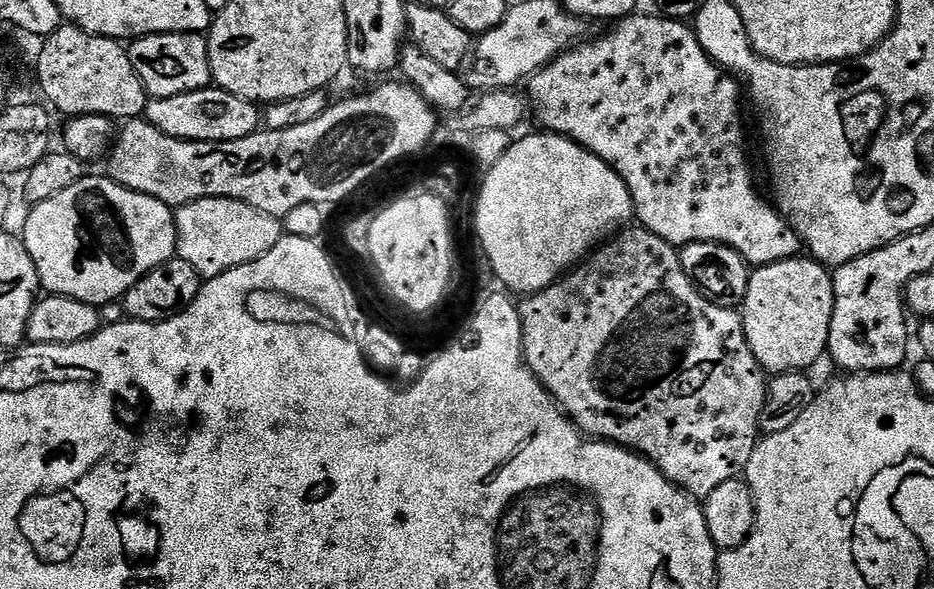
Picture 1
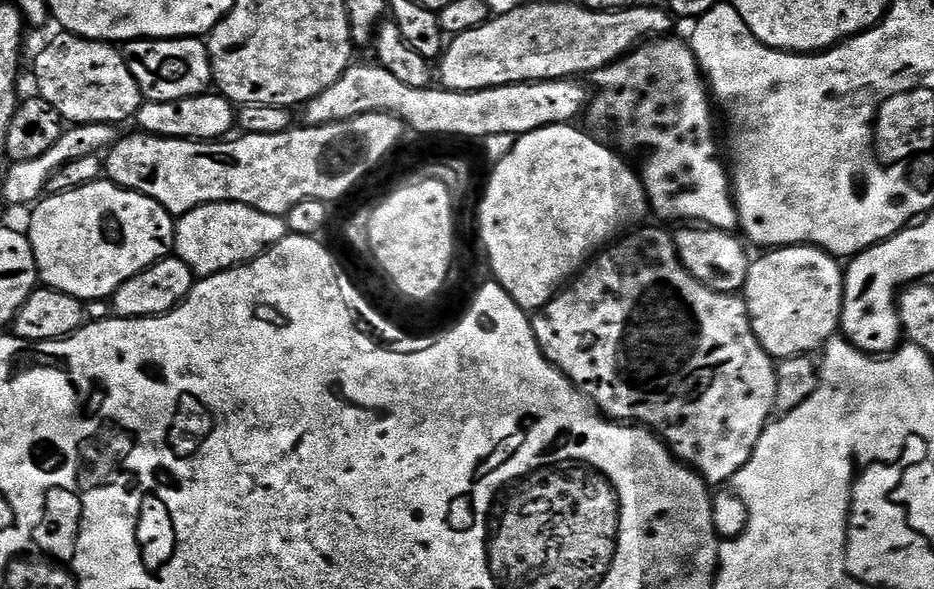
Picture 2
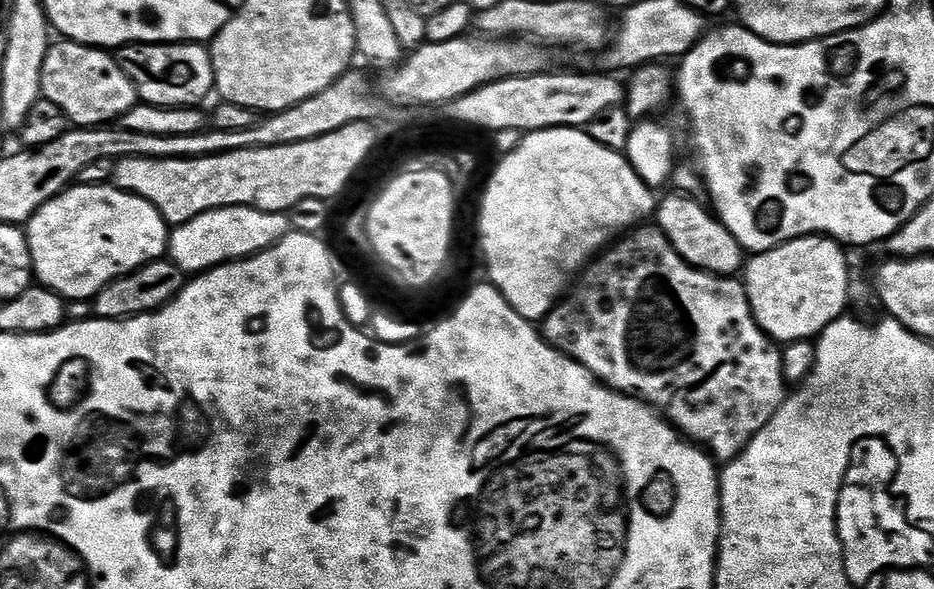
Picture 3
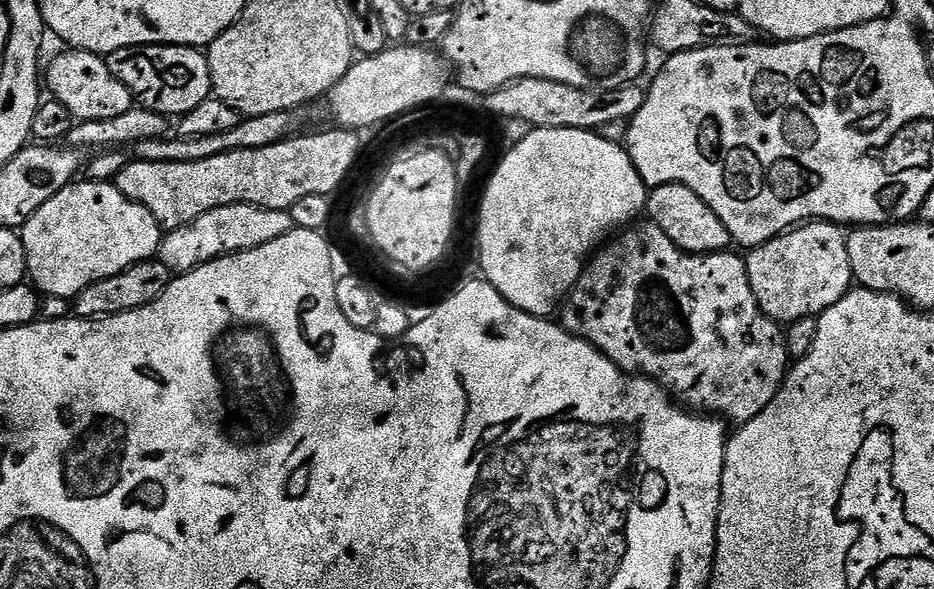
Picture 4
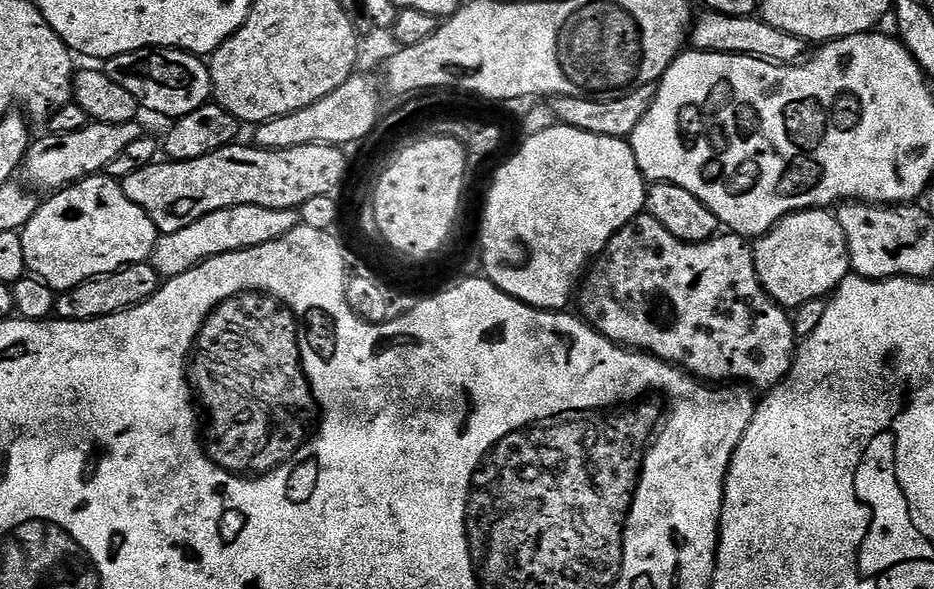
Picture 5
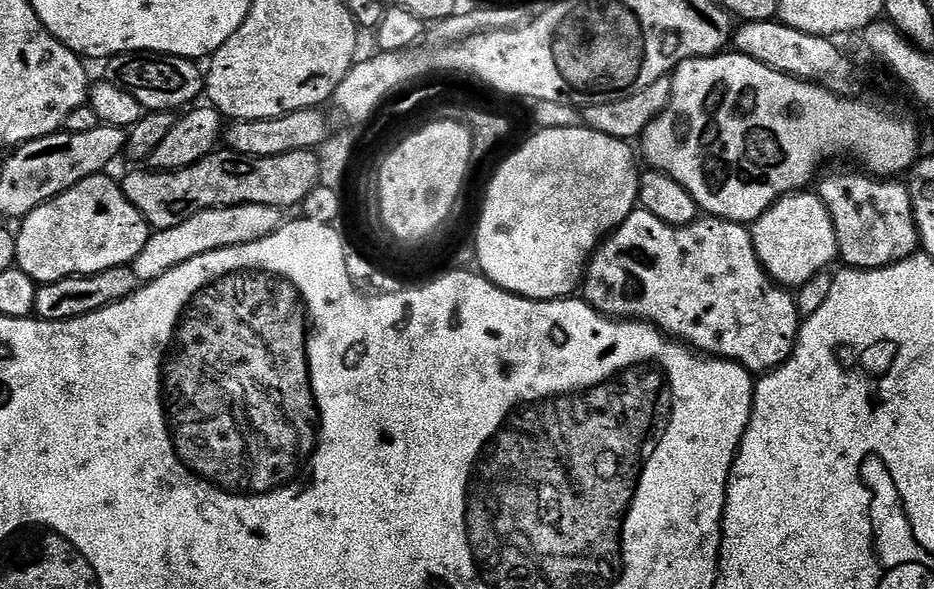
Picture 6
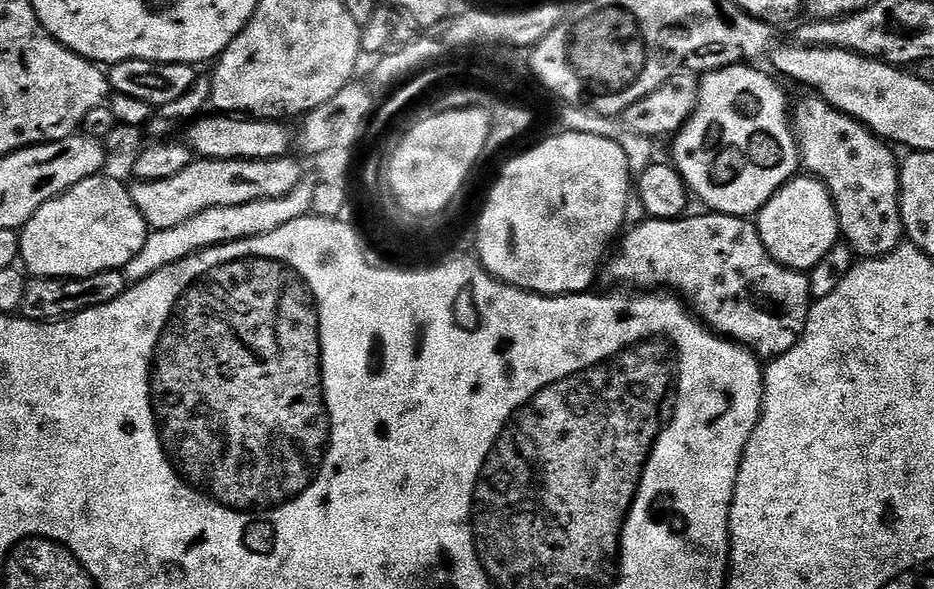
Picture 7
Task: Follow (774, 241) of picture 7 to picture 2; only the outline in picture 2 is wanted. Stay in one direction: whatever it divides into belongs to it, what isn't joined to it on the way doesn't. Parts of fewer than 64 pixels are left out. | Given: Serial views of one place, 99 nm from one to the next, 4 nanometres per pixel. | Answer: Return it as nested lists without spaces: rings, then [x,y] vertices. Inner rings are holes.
[[[806,244],[773,248],[760,255],[764,256],[749,263],[742,289],[758,342],[777,362],[819,353],[837,335],[840,326],[844,301],[841,261],[821,248]]]

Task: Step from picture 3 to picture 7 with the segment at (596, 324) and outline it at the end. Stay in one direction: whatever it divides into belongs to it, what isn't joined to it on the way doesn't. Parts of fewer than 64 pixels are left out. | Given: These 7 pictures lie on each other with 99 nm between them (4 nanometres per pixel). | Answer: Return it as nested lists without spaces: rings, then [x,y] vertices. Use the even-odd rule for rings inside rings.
[[[709,211],[708,216],[692,216],[685,215],[678,220],[653,220],[646,218],[641,224],[629,227],[627,231],[619,237],[618,243],[615,245],[614,251],[611,253],[610,259],[606,264],[606,272],[608,268],[608,276],[612,280],[617,280],[617,285],[631,286],[636,290],[671,290],[673,293],[679,294],[686,301],[689,309],[694,313],[700,323],[712,329],[717,336],[723,336],[729,340],[734,340],[738,344],[744,345],[745,348],[755,352],[757,357],[775,358],[786,354],[800,340],[800,335],[804,333],[804,327],[808,321],[808,309],[812,300],[812,291],[808,285],[808,277],[803,272],[795,272],[793,268],[787,268],[779,264],[775,258],[766,250],[766,246],[762,242],[760,232],[757,230],[755,223],[751,219],[743,216],[724,216],[721,212]]]

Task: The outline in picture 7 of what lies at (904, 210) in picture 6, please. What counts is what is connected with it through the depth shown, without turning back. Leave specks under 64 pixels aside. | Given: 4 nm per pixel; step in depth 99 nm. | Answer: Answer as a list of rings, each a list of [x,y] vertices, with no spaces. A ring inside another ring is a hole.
[[[804,94],[800,101],[795,101],[791,109],[792,126],[796,134],[796,143],[800,150],[800,163],[805,173],[822,181],[832,195],[836,207],[836,217],[840,223],[843,243],[860,258],[879,258],[896,251],[905,239],[904,223],[900,217],[900,164],[898,156],[891,152],[885,141],[875,132],[853,120],[844,112],[826,103],[821,96]]]

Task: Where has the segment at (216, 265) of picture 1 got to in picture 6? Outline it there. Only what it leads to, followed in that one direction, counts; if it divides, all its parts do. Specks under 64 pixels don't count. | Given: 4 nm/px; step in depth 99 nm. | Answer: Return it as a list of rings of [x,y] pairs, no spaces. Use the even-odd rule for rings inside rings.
[[[235,204],[225,208],[202,210],[194,214],[194,218],[186,218],[186,222],[178,222],[178,226],[153,231],[148,237],[146,246],[142,246],[138,258],[132,261],[130,266],[142,282],[157,280],[162,278],[162,274],[182,266],[182,262],[190,262],[190,258],[195,256],[210,254],[214,250],[222,250],[230,246],[258,242],[277,232],[285,222],[285,209],[274,206]]]

